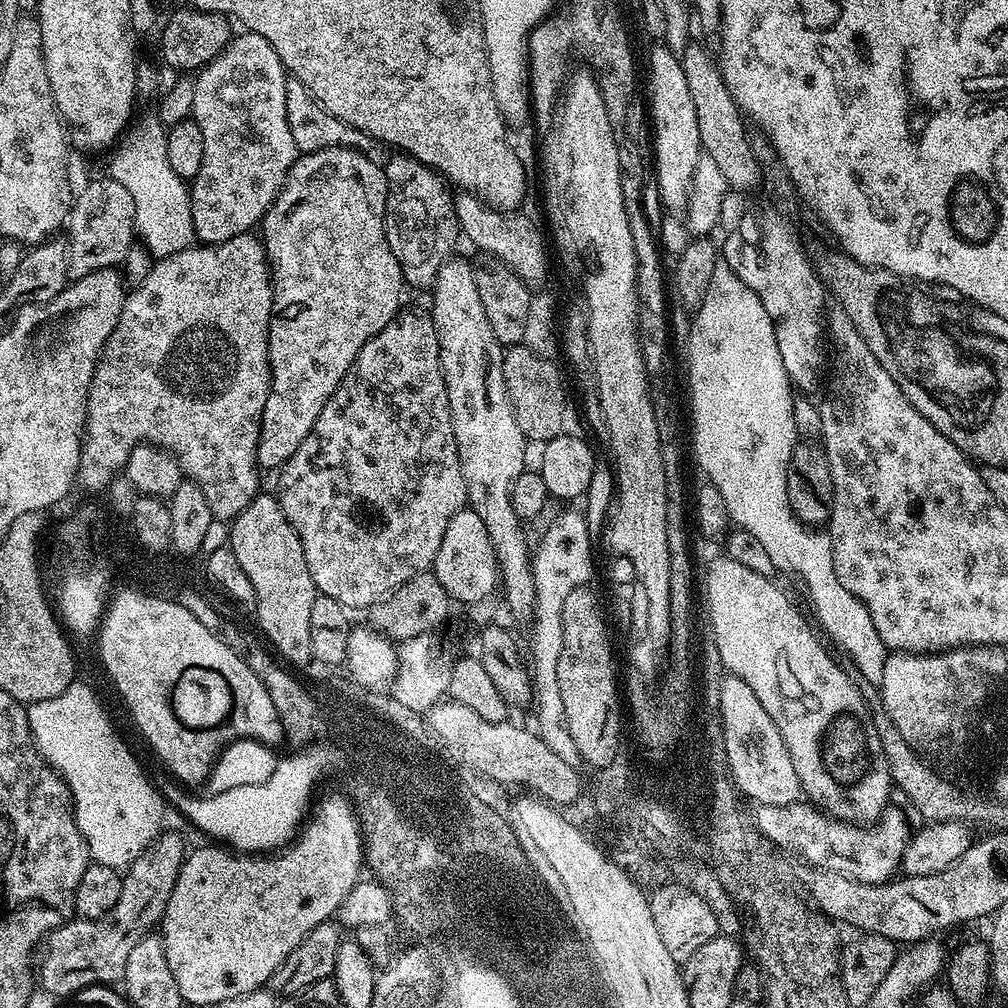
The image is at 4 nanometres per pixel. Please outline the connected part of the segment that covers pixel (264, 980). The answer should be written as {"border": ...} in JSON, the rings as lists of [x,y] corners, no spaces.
{"border":[[[347,795],[344,796],[328,796],[320,805],[316,808],[316,817],[312,821],[309,819],[307,823],[303,825],[302,831],[281,851],[279,854],[237,854],[235,851],[229,850],[224,846],[212,846],[216,848],[196,848],[187,853],[184,858],[184,864],[180,867],[180,873],[178,878],[174,882],[174,890],[170,894],[170,902],[166,902],[166,910],[164,911],[164,919],[160,921],[158,925],[158,935],[164,942],[164,953],[166,954],[166,962],[170,962],[170,974],[174,974],[174,982],[178,984],[178,990],[182,994],[184,1004],[190,1006],[190,1004],[208,1004],[208,1006],[214,1006],[218,1002],[226,1002],[230,998],[238,998],[242,995],[248,995],[251,992],[261,991],[271,981],[274,970],[278,970],[278,966],[282,966],[282,962],[289,956],[294,949],[303,942],[310,933],[317,931],[321,926],[329,923],[337,915],[339,907],[342,906],[343,900],[350,894],[351,890],[358,881],[361,879],[360,867],[365,867],[366,861],[364,858],[364,837],[362,835],[362,829],[360,826],[360,818],[356,815],[356,810],[353,801],[349,799]]]}

